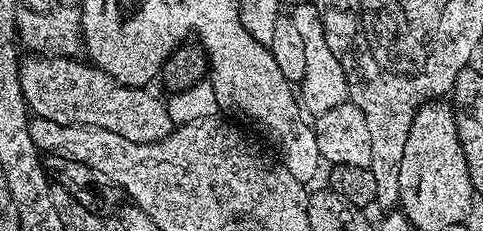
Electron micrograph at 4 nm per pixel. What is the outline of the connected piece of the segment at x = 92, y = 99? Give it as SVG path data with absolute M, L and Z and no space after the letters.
M43 55L25 56L20 63L20 87L24 102L35 116L50 119L63 125L85 125L86 127L102 127L102 131L114 131L114 135L122 135L122 139L130 139L130 143L154 143L166 139L172 134L174 122L167 104L159 101L147 88L134 85L123 85L106 75L91 63L71 57L46 57Z

